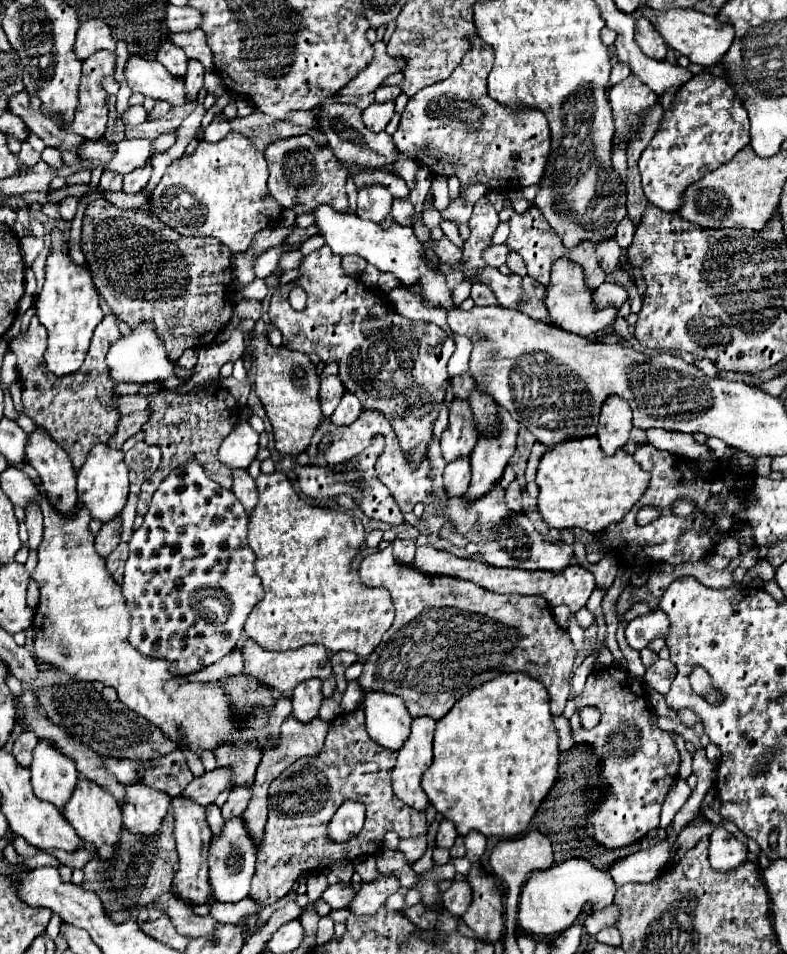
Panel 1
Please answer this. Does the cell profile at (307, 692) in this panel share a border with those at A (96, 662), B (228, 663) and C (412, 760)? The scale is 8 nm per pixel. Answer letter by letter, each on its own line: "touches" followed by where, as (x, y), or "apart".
A: touches (291, 705)
B: apart
C: apart

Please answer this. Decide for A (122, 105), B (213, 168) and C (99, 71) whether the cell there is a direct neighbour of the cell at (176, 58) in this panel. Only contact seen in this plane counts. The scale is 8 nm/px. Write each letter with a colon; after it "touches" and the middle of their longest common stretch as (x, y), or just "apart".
A: apart
B: apart
C: apart

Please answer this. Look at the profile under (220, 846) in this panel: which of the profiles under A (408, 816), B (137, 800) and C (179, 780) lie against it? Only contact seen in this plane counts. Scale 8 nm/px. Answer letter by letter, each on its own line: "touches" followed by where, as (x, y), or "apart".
A: touches (253, 870)
B: apart
C: apart

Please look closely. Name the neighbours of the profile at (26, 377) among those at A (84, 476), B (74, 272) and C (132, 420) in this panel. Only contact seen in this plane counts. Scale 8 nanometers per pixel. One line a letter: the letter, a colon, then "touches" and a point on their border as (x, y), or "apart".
A: touches (88, 452)
B: touches (47, 346)
C: touches (115, 430)

